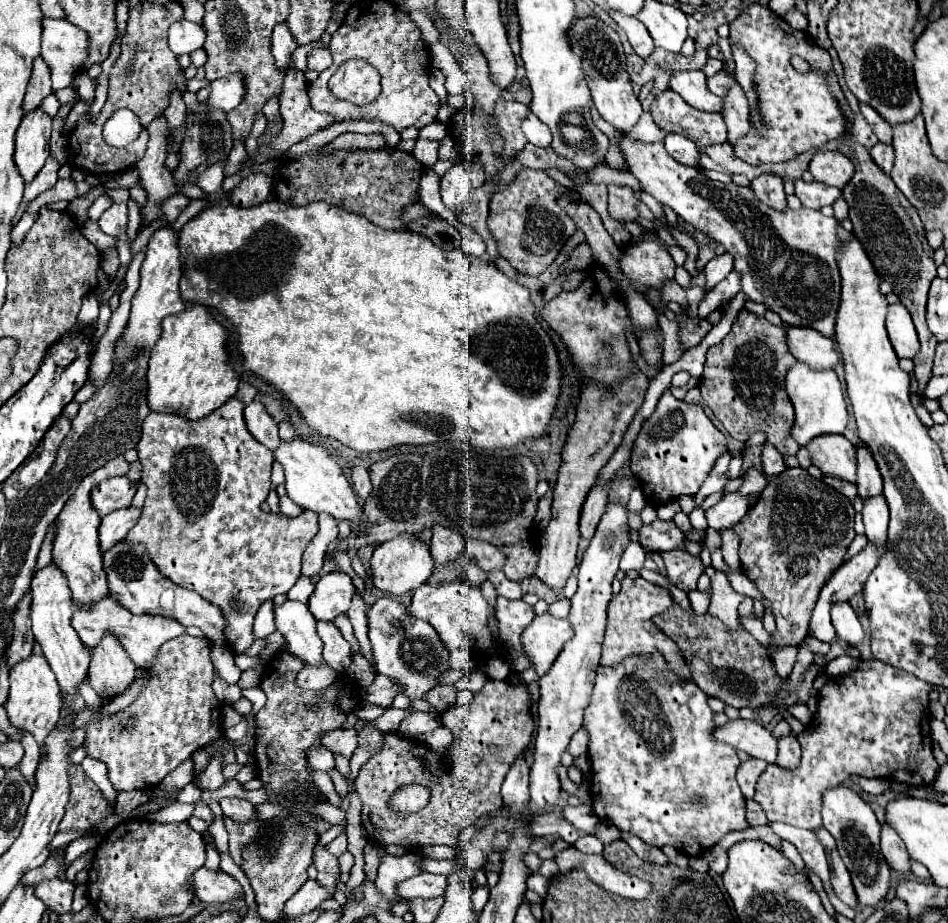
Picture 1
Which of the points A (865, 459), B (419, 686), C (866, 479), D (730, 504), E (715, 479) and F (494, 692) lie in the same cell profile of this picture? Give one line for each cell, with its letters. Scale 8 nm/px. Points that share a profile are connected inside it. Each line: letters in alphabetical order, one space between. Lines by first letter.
A C
B
D
E
F

